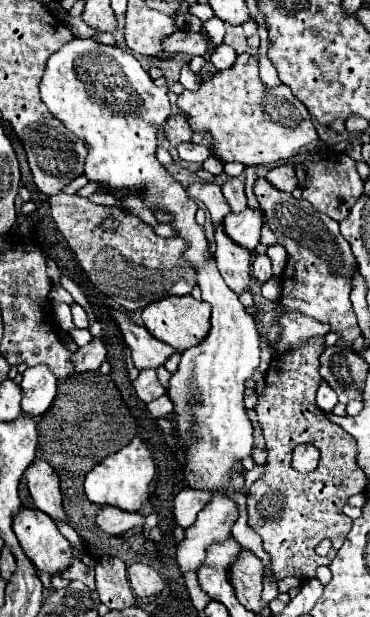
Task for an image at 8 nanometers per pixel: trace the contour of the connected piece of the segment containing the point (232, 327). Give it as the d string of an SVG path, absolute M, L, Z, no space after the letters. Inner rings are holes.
M75 40L49 56L41 80L41 98L49 112L89 150L85 160L85 176L89 180L109 184L115 200L123 200L125 194L133 192L151 212L167 212L171 216L169 224L177 232L177 238L187 244L183 258L195 268L203 300L213 308L209 334L197 346L183 350L167 390L175 406L175 438L187 442L183 446L183 476L191 488L211 494L211 500L197 514L195 524L185 528L185 538L175 544L175 560L181 574L197 572L209 548L231 538L231 528L239 518L237 502L219 488L233 488L235 494L247 494L245 472L237 470L237 466L243 464L243 458L251 456L255 444L243 394L245 382L253 378L253 372L261 364L261 334L255 318L217 270L205 228L195 220L197 202L187 196L181 182L155 156L157 132L171 116L167 86L157 88L127 48L103 46L95 40Z

